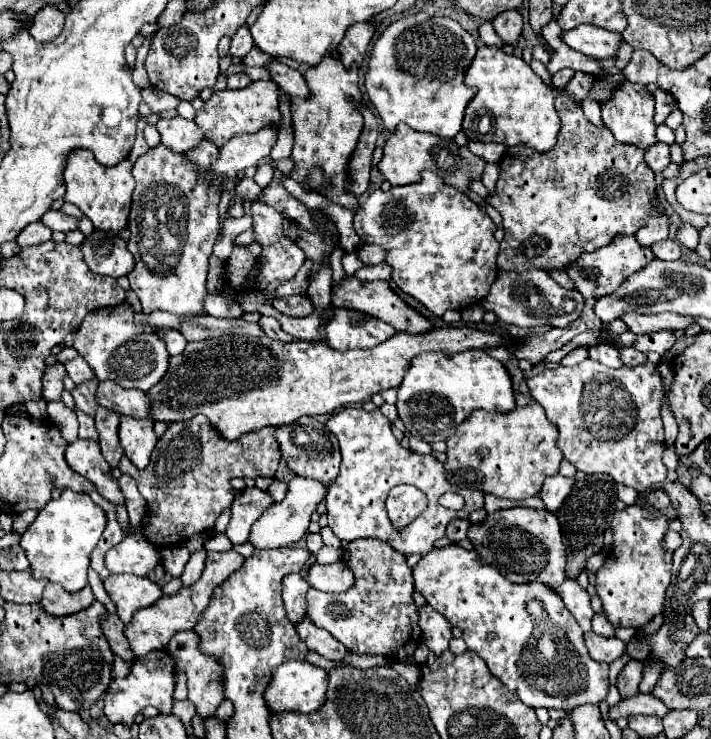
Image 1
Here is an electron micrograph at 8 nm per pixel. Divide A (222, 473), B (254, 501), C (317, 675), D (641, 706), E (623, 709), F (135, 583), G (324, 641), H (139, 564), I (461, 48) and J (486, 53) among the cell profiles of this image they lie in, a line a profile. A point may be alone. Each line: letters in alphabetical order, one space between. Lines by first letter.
A
B
C
D E
F
G
H
I
J

